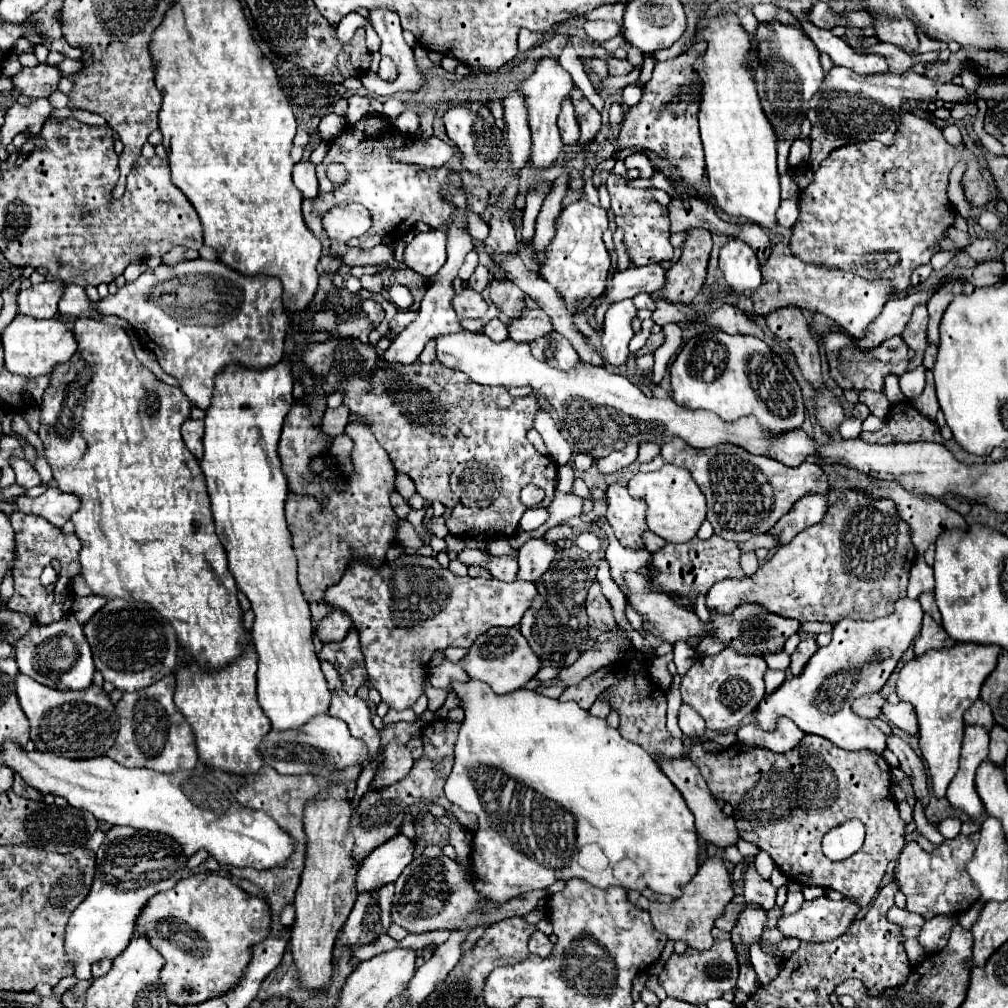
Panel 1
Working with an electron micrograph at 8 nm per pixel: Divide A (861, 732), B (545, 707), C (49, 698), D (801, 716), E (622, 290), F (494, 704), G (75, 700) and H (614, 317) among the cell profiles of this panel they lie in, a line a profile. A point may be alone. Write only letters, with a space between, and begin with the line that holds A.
A D
B F
C G
E
H

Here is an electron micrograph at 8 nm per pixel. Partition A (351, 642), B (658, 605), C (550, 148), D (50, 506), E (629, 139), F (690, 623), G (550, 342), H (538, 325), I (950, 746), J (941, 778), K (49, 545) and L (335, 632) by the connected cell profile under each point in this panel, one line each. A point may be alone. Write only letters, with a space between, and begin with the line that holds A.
A
B F
C
D
E
G
H
I J
K
L

